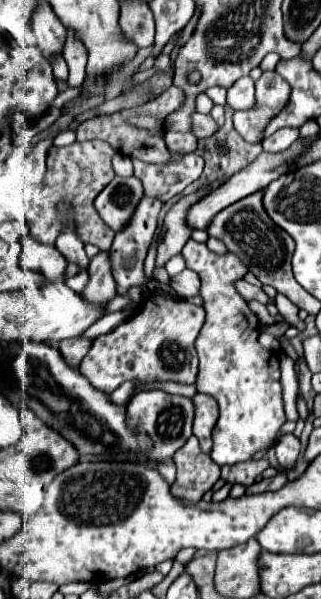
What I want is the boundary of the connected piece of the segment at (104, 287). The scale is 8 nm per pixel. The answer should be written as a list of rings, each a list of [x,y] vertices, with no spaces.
[[[100,251],[90,261],[90,283],[84,289],[86,299],[102,303],[102,299],[110,301],[116,297],[116,281],[112,275],[112,259],[110,251]]]

